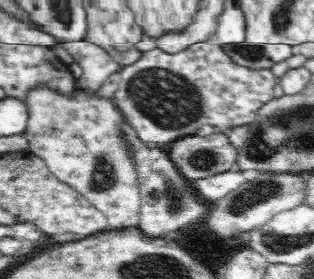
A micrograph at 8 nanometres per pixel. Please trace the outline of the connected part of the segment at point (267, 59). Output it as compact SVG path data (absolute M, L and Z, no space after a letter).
M246 42L238 45L222 45L237 64L247 68L271 68L286 61L295 52L294 47L285 43L250 46Z

